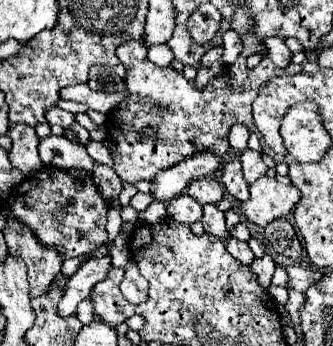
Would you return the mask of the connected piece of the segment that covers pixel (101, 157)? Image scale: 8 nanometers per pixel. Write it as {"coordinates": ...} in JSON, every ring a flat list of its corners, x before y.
{"coordinates":[[91,140,87,144,86,150,88,151,90,157,92,157,97,163,113,168,114,162,110,156,109,151,106,149,102,142]]}

